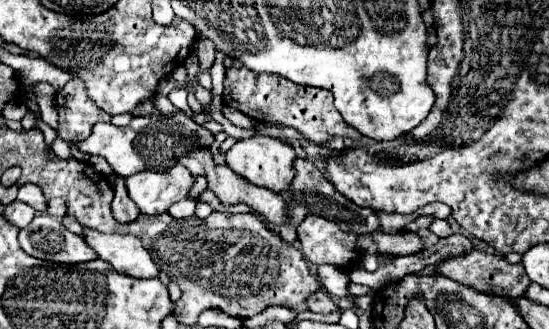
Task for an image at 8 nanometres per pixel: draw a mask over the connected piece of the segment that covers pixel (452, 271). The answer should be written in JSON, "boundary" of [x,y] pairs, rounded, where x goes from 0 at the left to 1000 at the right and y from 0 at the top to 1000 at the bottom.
{"boundary":[[[858,760],[854,772],[818,784],[811,796],[800,796],[800,833],[836,851],[836,863],[847,863],[854,875],[865,875],[872,888],[923,888],[931,900],[953,900],[967,863],[964,839],[956,833],[953,802],[927,802],[920,784],[902,778],[902,772],[883,772]]]}

